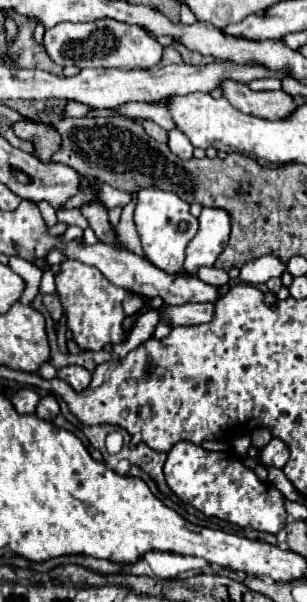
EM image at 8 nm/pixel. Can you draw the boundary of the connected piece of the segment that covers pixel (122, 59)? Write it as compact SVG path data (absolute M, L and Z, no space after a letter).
M101 19L91 23L57 23L45 31L45 51L61 65L85 67L117 67L117 69L149 69L161 59L161 43L145 33L139 25L125 25L113 19Z

